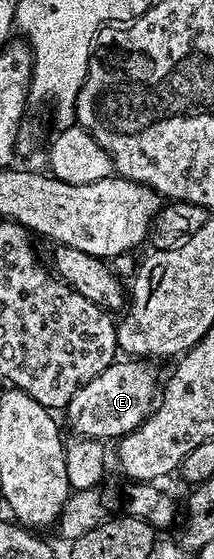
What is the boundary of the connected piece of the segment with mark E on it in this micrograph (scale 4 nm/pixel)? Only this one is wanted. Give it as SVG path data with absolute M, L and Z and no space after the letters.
M115 359L96 379L92 379L67 403L64 416L82 439L90 438L103 443L109 437L119 439L139 428L156 405L160 381L154 378L153 364L142 359Z

